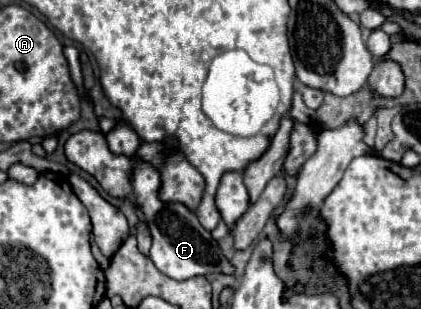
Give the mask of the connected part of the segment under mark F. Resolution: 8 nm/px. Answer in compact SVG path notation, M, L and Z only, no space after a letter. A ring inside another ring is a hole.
M141 163L135 171L133 171L133 193L135 199L141 207L141 211L145 213L147 221L149 221L149 229L151 229L151 237L153 237L153 245L151 245L151 261L155 263L155 267L177 279L189 279L195 275L209 275L215 271L221 273L233 273L231 263L223 257L223 253L219 251L217 243L213 241L209 231L203 231L199 219L195 213L191 213L185 205L181 203L161 203L157 197L157 189L161 185L159 173L157 169L153 169L147 163ZM169 207L169 209L165 209Z

